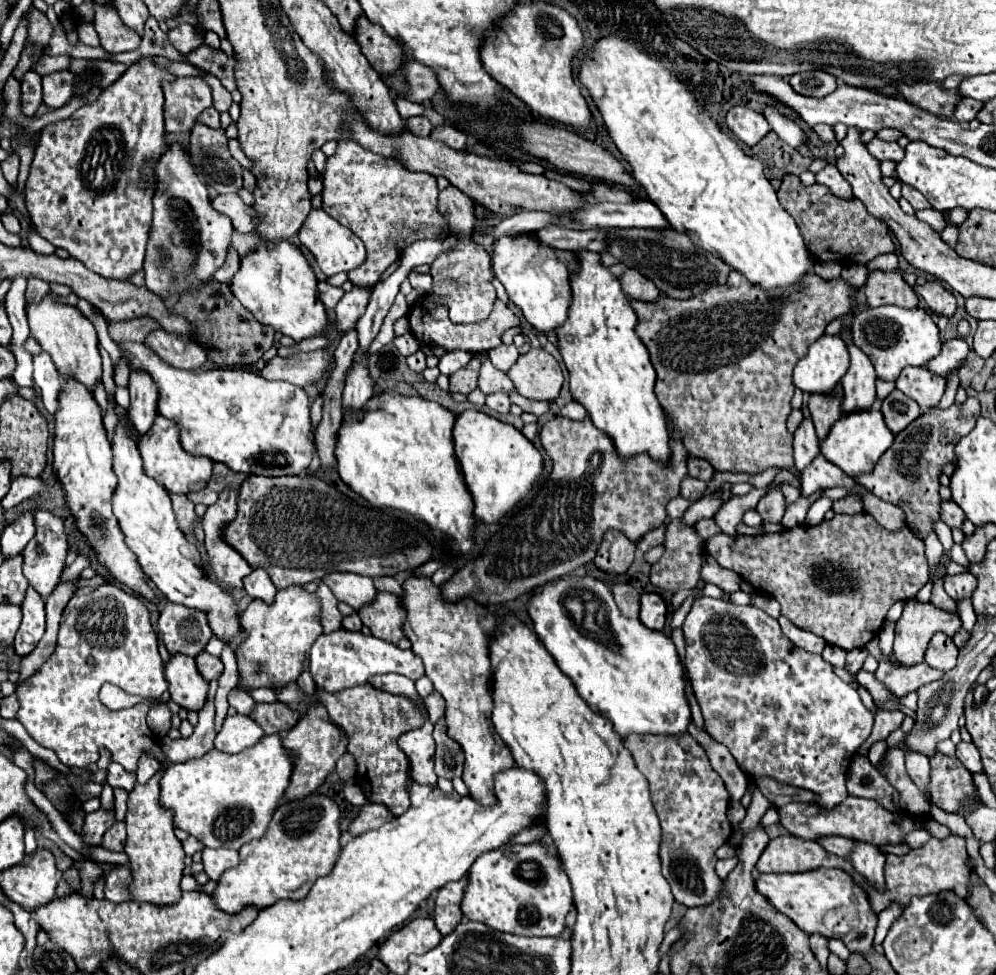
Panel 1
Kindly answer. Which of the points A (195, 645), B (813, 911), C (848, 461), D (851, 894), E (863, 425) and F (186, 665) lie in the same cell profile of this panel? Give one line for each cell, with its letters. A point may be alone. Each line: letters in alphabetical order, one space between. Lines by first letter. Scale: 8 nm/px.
A
B D
C E
F

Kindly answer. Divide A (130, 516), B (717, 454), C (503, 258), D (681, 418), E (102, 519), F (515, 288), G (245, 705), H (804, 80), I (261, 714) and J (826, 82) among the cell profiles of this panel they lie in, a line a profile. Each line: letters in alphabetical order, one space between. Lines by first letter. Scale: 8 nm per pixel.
A
B D
C F
E
G
H J
I

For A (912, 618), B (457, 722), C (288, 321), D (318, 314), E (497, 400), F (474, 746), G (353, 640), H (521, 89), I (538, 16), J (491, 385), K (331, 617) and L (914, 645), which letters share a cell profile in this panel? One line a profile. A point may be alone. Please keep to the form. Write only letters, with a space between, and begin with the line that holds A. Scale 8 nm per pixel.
A L
B F
C D
E
G
H I
J
K

